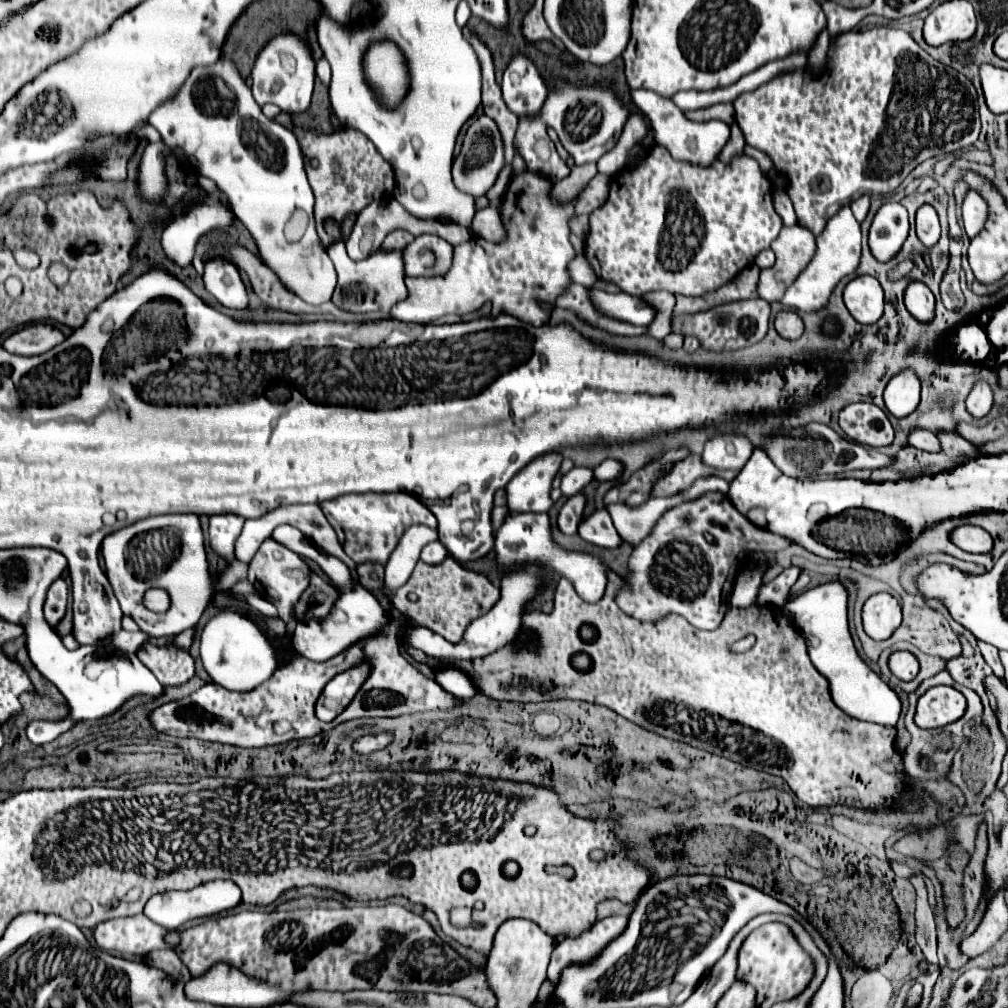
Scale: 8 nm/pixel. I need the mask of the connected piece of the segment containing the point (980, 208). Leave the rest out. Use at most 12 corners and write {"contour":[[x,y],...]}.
{"contour":[[974,190],[962,200],[962,220],[968,238],[982,230],[986,202]]}

